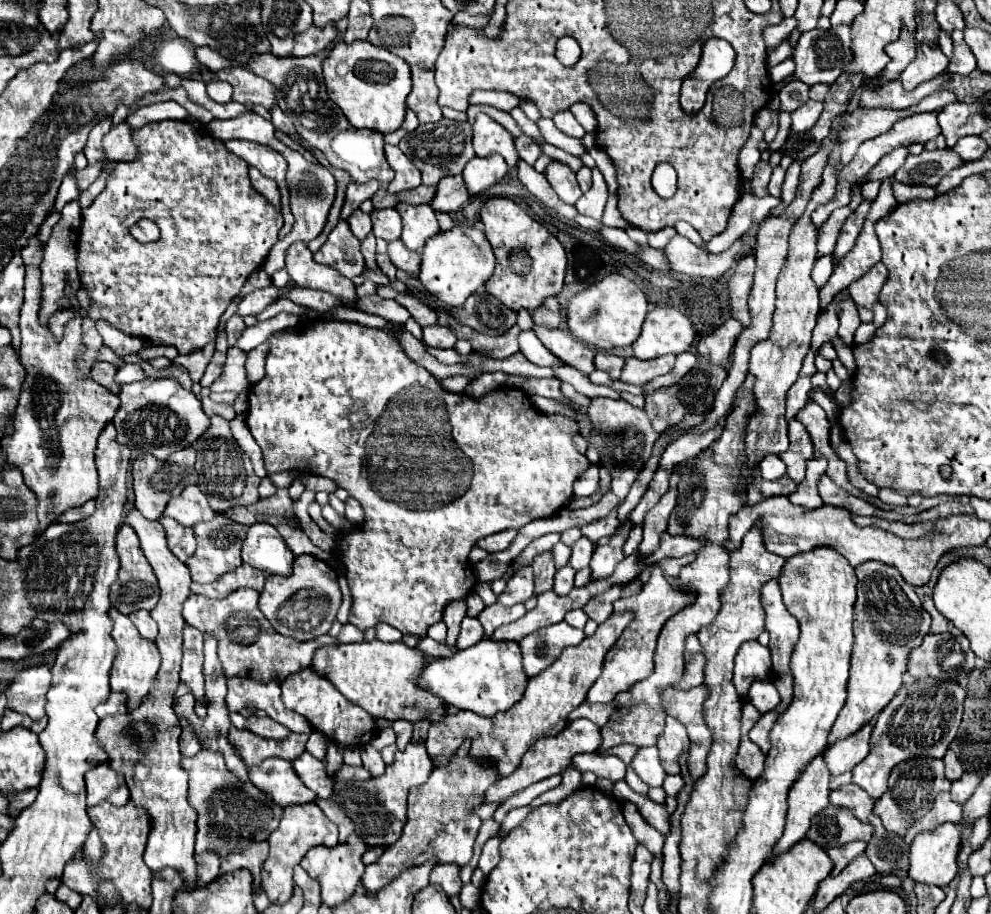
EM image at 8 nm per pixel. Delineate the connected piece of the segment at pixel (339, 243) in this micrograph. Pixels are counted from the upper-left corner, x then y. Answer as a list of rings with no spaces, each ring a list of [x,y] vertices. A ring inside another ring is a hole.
[[[340,219],[340,223],[332,229],[322,249],[314,253],[314,261],[338,269],[348,279],[362,275],[366,269],[366,261],[360,253],[360,241],[354,237],[344,219]]]

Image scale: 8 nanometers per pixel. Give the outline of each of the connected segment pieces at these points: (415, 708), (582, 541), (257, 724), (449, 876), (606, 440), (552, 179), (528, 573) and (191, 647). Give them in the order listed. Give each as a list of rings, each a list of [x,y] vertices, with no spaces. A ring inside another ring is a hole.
[[[362,641],[350,645],[328,645],[314,653],[312,671],[330,679],[332,685],[354,705],[360,705],[372,717],[386,717],[390,721],[406,719],[410,723],[428,717],[432,723],[440,721],[448,711],[440,697],[422,691],[414,681],[426,667],[424,653],[410,649],[404,643],[384,641]]]
[[[580,537],[574,547],[572,547],[572,557],[570,557],[570,565],[580,571],[582,567],[586,567],[590,563],[590,557],[594,553],[594,543],[588,537]]]
[[[248,717],[246,719],[246,729],[260,735],[260,737],[274,737],[274,739],[280,739],[280,737],[286,737],[290,731],[284,727],[284,725],[278,725],[274,719],[270,717]],[[268,733],[274,733],[274,735],[268,735]]]
[[[438,863],[430,873],[430,883],[440,885],[448,897],[458,895],[462,889],[462,881],[460,881],[458,871],[460,871],[460,867],[454,863]]]
[[[594,397],[588,409],[588,417],[594,427],[590,443],[598,449],[600,465],[604,465],[604,461],[614,465],[616,473],[612,473],[612,491],[618,495],[618,499],[624,499],[630,491],[630,485],[636,481],[642,465],[650,459],[652,445],[658,439],[658,433],[652,429],[644,409],[636,409],[622,399]]]
[[[552,161],[546,169],[546,177],[562,201],[576,203],[582,197],[582,191],[576,183],[576,173],[568,165]]]
[[[530,565],[520,567],[506,583],[506,589],[502,595],[498,595],[498,603],[512,607],[516,603],[526,603],[532,597],[534,581],[532,581],[532,569]]]
[[[188,623],[184,627],[184,663],[180,671],[180,681],[186,683],[190,691],[205,688],[203,676],[204,635],[198,629],[192,629]]]

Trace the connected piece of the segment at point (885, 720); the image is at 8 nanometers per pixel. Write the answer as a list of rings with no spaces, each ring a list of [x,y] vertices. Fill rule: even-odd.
[[[928,677],[918,679],[912,685],[904,685],[890,705],[886,705],[886,709],[878,715],[870,737],[870,753],[858,767],[854,767],[852,781],[872,799],[880,799],[888,787],[888,777],[894,765],[918,755],[942,759],[958,733],[964,697],[966,689],[954,681],[936,681]]]

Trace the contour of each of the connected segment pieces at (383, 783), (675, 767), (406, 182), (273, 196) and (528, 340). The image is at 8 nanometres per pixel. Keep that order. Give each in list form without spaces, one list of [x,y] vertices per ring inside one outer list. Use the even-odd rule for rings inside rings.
[[[408,743],[404,751],[396,751],[394,763],[386,767],[384,775],[374,777],[370,781],[362,781],[362,783],[352,783],[352,785],[338,781],[334,785],[332,797],[326,801],[316,799],[316,803],[322,807],[326,817],[332,823],[336,823],[340,831],[340,841],[356,833],[364,837],[368,845],[388,847],[396,843],[398,837],[402,835],[402,827],[406,823],[406,797],[408,797],[410,787],[426,783],[432,769],[434,769],[434,763],[426,751],[426,745]]]
[[[666,717],[666,729],[658,739],[658,755],[662,757],[662,765],[666,765],[668,775],[680,775],[678,757],[688,749],[686,727],[674,717]]]
[[[386,145],[386,159],[390,167],[396,171],[394,181],[388,185],[388,191],[392,195],[406,189],[416,189],[422,183],[418,169],[414,169],[414,163],[396,145]]]
[[[250,167],[250,179],[252,179],[254,189],[256,189],[260,195],[264,195],[276,209],[280,209],[280,191],[278,191],[276,181],[264,177],[256,167]]]
[[[522,331],[518,337],[520,343],[520,353],[534,365],[540,367],[560,367],[564,365],[562,361],[558,361],[558,357],[554,357],[536,337],[534,331]]]

